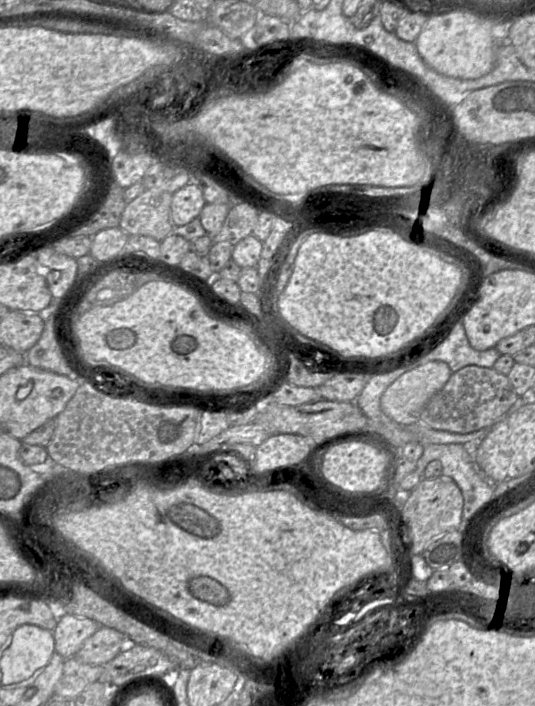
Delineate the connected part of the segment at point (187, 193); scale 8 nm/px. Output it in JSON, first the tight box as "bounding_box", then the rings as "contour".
{"bounding_box":[170,183,205,227],"contour":[[[189,183],[179,189],[172,195],[170,206],[174,227],[184,226],[199,217],[205,205],[202,192],[195,184]]]}

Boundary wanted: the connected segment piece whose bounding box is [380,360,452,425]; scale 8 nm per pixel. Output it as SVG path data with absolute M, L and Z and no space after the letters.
M440 360L429 361L411 369L395 379L382 393L380 407L385 415L400 424L418 421L420 413L429 399L443 388L452 374L447 363Z

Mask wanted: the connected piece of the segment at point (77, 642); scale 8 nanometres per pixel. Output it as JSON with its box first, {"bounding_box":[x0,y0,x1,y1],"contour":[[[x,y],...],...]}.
{"bounding_box":[54,613,99,659],"contour":[[[59,613],[54,629],[55,650],[64,659],[73,657],[84,641],[99,628],[97,622],[89,618],[80,618],[70,613]]]}

